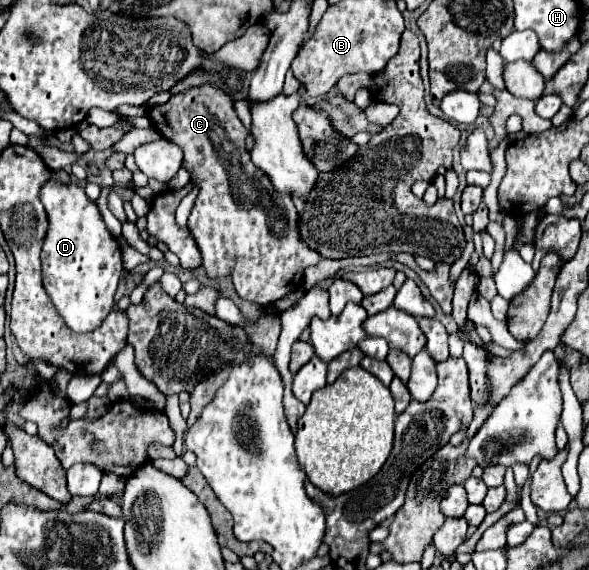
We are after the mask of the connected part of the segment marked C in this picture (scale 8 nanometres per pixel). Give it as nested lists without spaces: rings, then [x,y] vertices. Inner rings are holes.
[[[204,85],[198,89],[190,89],[184,95],[174,95],[168,103],[154,107],[148,117],[162,137],[170,139],[182,149],[184,155],[182,167],[188,169],[192,179],[196,179],[200,185],[200,195],[188,217],[188,229],[196,239],[196,245],[202,256],[202,266],[208,277],[230,275],[238,297],[252,301],[256,305],[270,305],[280,297],[284,297],[286,293],[298,289],[302,285],[304,269],[316,265],[322,257],[300,241],[298,213],[290,195],[274,191],[266,173],[260,171],[250,161],[250,153],[246,151],[244,145],[248,131],[244,129],[234,111],[232,97],[224,89],[218,89],[214,85]]]

